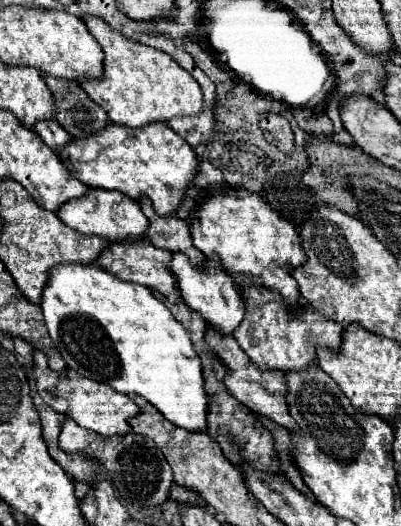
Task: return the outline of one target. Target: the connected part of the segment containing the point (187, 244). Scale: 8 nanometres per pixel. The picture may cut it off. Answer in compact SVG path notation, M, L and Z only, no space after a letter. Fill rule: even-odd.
M145 197L139 201L139 205L151 223L149 231L147 231L147 239L155 247L167 249L171 253L185 253L189 257L189 261L193 261L195 265L201 265L201 261L205 261L205 255L193 245L191 231L185 221L181 221L177 215L159 217L155 213L155 209L149 205L149 199L145 199Z

